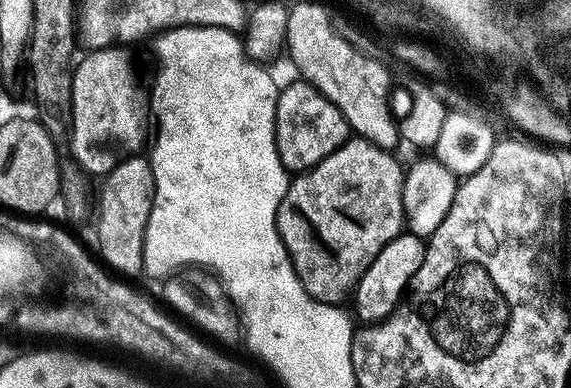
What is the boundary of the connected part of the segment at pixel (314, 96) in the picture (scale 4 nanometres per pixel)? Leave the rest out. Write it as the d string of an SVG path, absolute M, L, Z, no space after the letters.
M295 79L291 85L281 86L274 116L274 134L287 170L300 174L319 165L325 157L332 155L332 151L343 145L351 133L350 124L342 112L315 85Z

